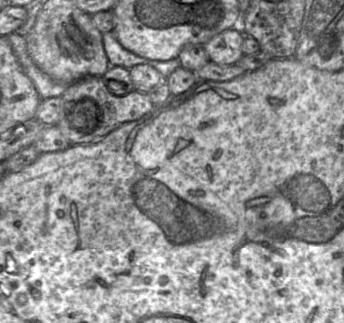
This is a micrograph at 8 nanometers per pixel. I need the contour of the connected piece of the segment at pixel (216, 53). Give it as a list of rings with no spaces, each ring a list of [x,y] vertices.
[[[240,27],[230,28],[213,36],[203,46],[211,62],[218,65],[234,65],[244,55],[244,38],[245,34]]]

